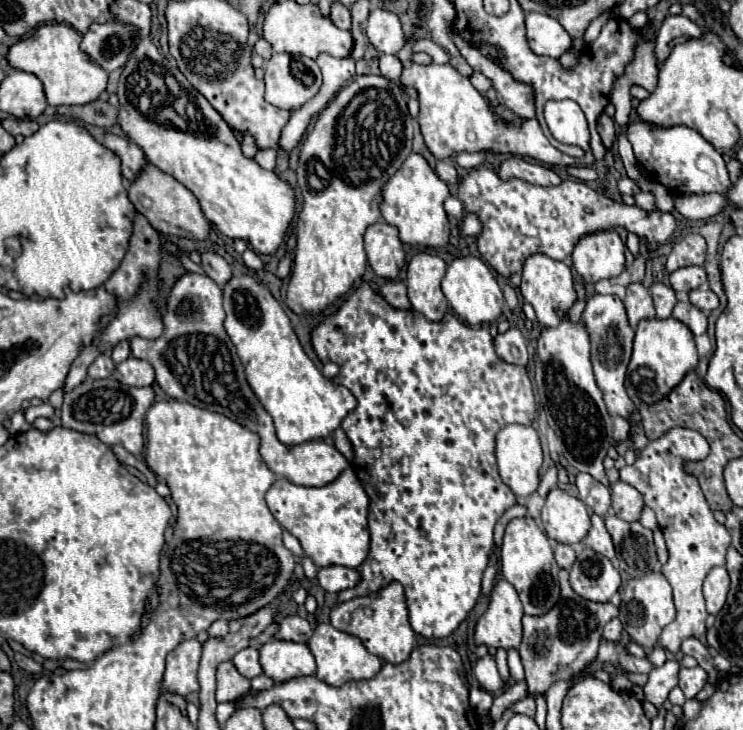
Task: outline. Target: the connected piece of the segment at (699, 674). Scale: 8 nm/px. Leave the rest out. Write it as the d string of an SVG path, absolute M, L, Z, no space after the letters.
M701 666L679 670L679 688L683 690L685 698L695 698L695 694L707 684L707 672Z

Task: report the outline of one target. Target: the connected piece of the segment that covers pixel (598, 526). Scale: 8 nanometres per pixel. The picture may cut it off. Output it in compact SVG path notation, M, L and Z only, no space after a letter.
M591 514L591 522L593 522L593 526L591 526L589 534L583 540L585 546L611 560L615 556L615 550L613 550L613 542L611 542L611 536L609 536L609 532L605 528L603 518L597 516L597 514Z

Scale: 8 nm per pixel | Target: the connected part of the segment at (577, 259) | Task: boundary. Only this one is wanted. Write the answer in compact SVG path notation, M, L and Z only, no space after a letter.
M615 230L583 236L573 250L573 268L585 284L615 278L625 268L625 244Z

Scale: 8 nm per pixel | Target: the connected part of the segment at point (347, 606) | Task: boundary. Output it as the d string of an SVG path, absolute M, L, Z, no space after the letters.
M391 582L387 588L379 590L377 594L365 598L353 598L351 602L337 604L331 610L331 624L345 634L357 636L371 654L379 656L383 662L389 664L405 662L405 658L409 658L415 644L415 632L409 626L405 592L399 582Z

